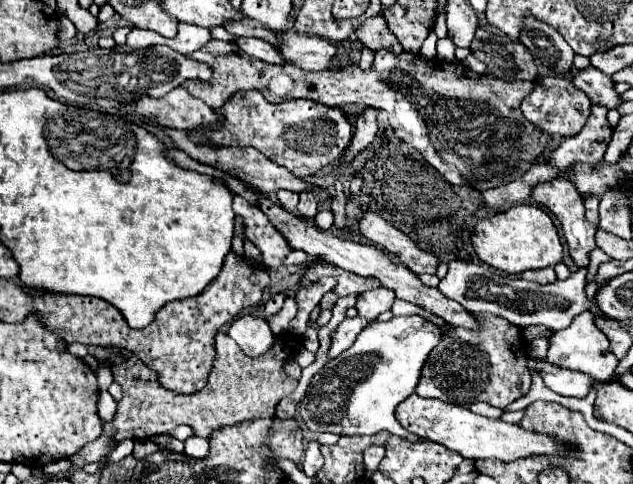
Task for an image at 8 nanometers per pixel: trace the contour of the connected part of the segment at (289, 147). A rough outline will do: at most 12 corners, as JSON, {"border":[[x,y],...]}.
{"border":[[239,91],[203,129],[297,177],[341,157],[351,123],[307,99]]}

